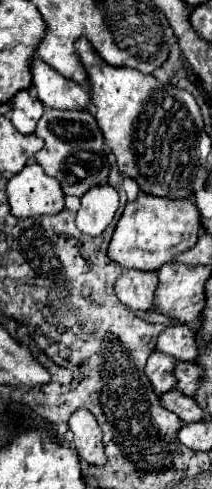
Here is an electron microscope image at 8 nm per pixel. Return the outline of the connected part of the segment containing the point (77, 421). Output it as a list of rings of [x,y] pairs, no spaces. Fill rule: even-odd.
[[[81,408],[69,418],[69,428],[73,432],[73,444],[77,448],[79,460],[91,466],[103,466],[105,454],[101,442],[101,428],[95,416],[89,410]]]

